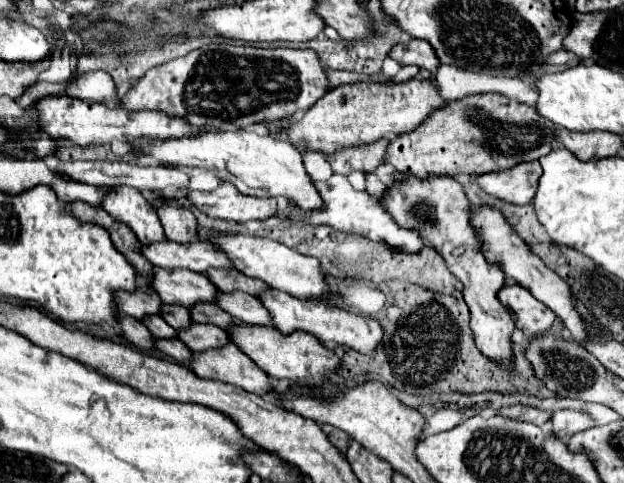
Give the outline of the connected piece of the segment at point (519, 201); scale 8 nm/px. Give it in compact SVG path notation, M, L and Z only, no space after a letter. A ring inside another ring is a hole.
M538 161L518 163L512 169L474 175L480 189L496 199L502 199L512 205L526 205L532 201L538 185L538 177L542 175L542 167Z

